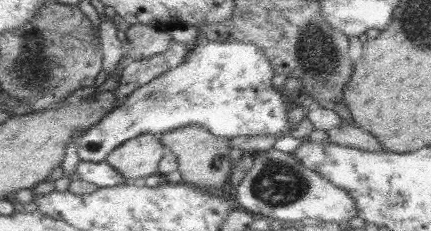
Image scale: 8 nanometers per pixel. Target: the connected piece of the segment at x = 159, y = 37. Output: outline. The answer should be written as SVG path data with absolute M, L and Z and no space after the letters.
M143 24L132 25L127 36L125 46L129 55L137 61L165 54L175 41L167 30Z

